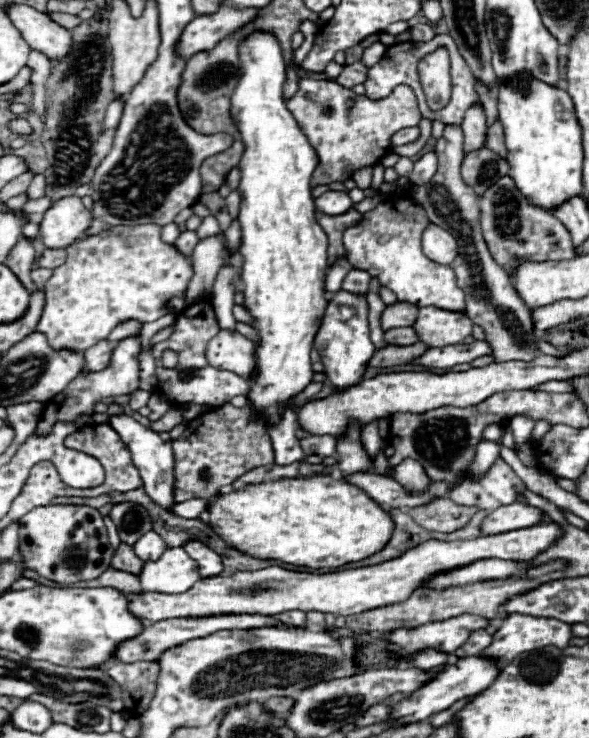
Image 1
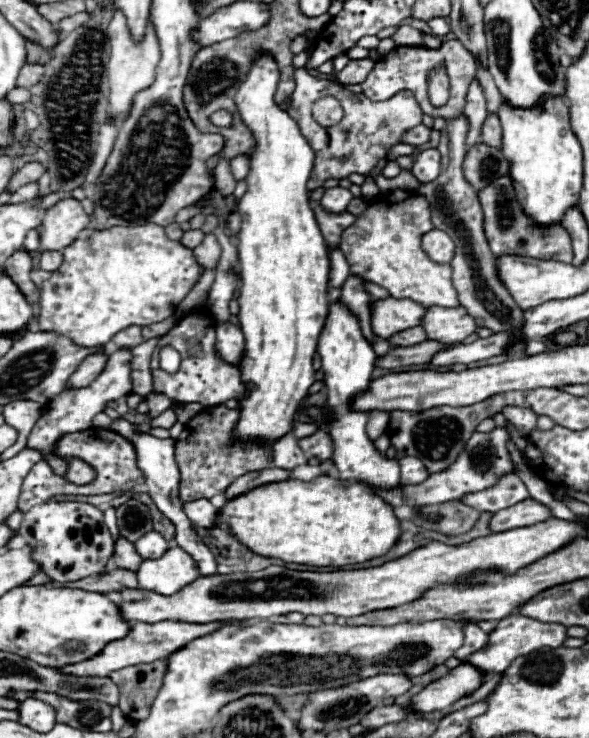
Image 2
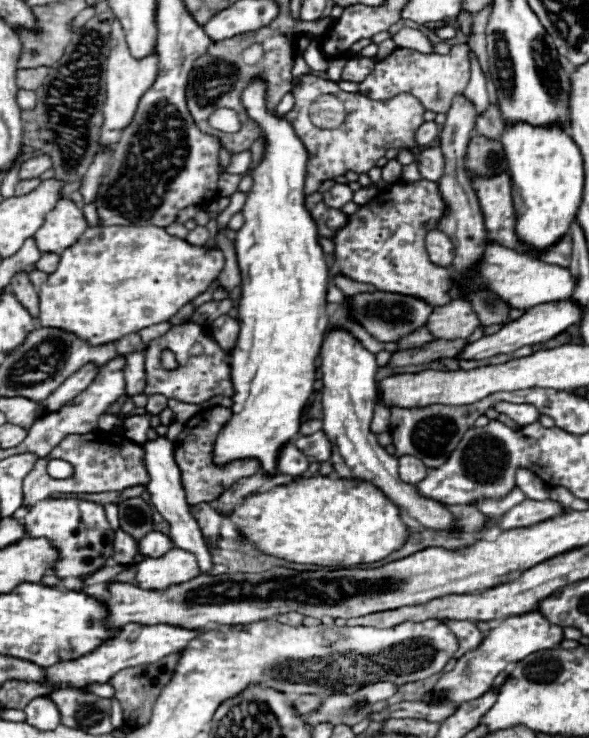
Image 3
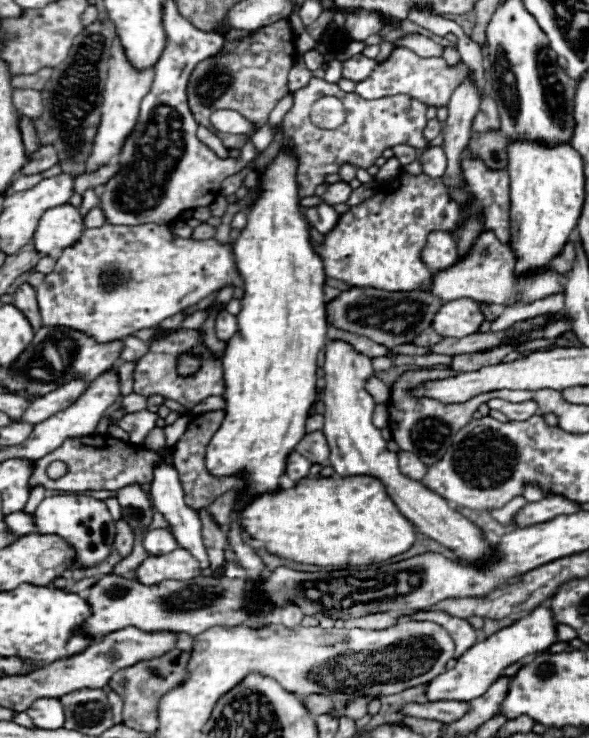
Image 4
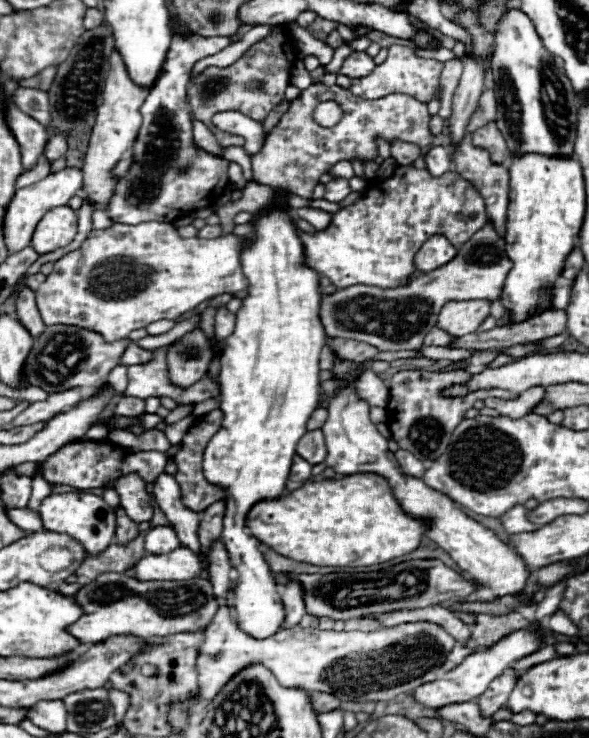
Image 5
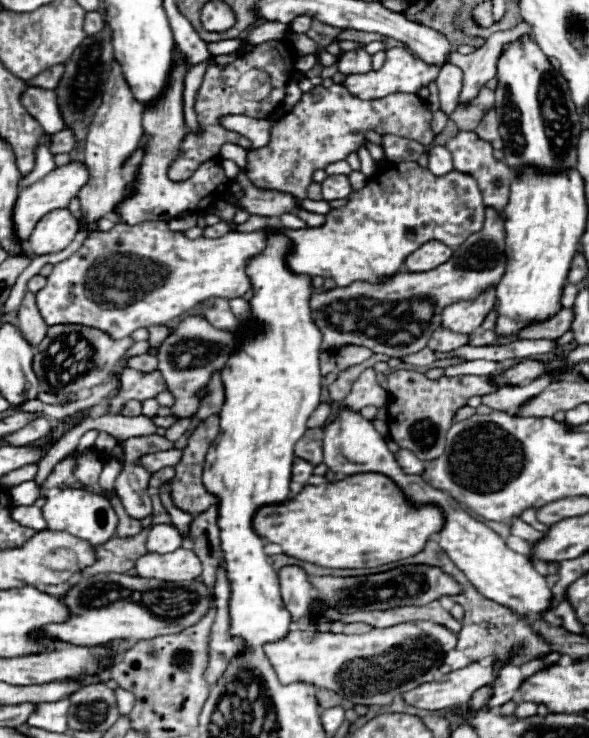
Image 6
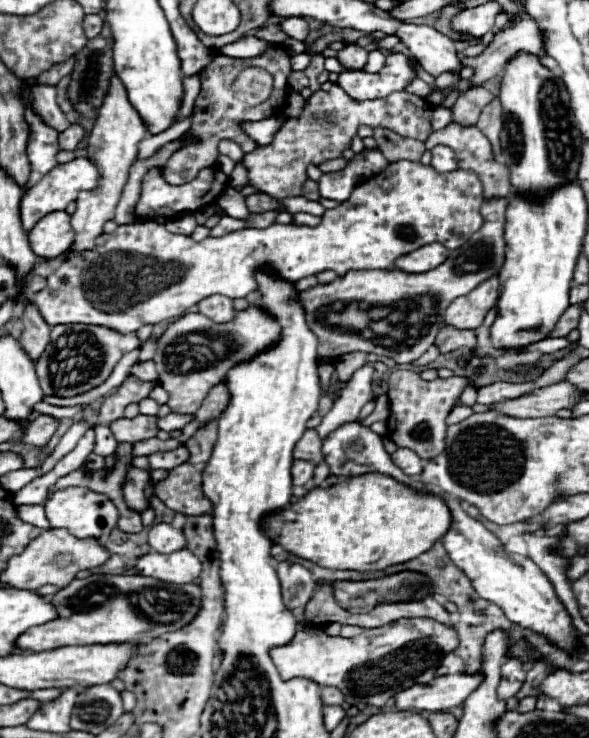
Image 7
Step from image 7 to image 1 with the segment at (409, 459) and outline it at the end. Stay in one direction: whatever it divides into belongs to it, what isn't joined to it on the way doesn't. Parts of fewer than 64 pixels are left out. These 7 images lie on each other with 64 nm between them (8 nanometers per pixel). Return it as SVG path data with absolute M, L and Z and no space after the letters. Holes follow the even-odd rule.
M402 460L402 464L396 466L394 480L404 488L410 488L416 492L424 492L430 482L430 478L426 476L426 470L416 460Z

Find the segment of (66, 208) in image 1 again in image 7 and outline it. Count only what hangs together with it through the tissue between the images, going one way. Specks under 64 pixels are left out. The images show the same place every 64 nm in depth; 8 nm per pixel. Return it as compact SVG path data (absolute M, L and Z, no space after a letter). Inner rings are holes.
M52 212L44 216L30 232L30 248L40 258L56 258L64 254L74 242L74 230L70 226L70 214Z

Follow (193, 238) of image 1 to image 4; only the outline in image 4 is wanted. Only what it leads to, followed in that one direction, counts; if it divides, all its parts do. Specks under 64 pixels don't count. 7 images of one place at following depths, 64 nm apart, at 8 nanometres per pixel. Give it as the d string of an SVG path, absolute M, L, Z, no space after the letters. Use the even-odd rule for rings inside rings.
M202 224L202 226L194 228L194 232L192 232L192 238L194 240L210 240L214 236L216 236L216 228L214 226L208 226L208 224Z

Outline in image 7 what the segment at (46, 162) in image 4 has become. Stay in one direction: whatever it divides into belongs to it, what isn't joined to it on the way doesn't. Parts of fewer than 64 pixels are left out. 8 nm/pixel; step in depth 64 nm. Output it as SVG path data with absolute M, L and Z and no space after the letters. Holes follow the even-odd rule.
M72 124L68 130L60 132L58 142L62 150L74 150L82 138L84 138L84 128L80 124Z

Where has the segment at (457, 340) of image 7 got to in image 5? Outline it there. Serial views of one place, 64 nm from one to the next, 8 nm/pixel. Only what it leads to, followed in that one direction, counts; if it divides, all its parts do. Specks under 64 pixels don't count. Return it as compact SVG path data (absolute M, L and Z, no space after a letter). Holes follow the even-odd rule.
M432 328L430 336L426 336L426 340L424 340L424 346L442 346L442 348L448 348L454 340L456 340L454 336L442 332L440 328Z

